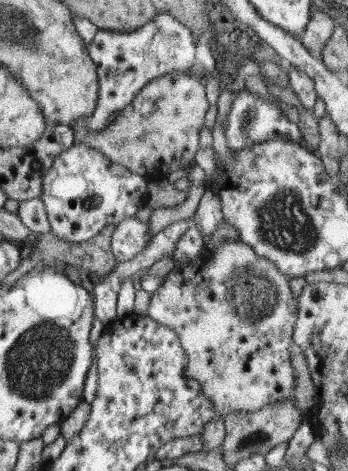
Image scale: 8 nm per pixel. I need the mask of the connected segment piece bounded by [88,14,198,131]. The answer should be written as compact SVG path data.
M168 14L157 15L154 21L144 27L136 28L133 32L112 32L99 29L95 40L88 44L88 52L90 52L91 59L98 65L99 78L99 102L88 120L88 131L102 131L110 121L116 122L122 109L130 105L132 99L136 98L152 80L166 76L172 71L192 73L196 62L195 56L198 56L192 30Z

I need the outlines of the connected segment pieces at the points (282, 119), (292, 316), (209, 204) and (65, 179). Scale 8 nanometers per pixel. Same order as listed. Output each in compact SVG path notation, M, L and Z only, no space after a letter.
M247 89L233 96L228 118L224 122L224 133L226 133L226 146L230 150L242 149L246 145L250 146L254 143L268 141L268 139L282 139L300 143L303 140L299 125L288 120L288 116L274 102L262 100Z
M229 239L226 240L226 242L222 242L222 244L220 244L220 246L216 249L218 249L216 256L222 256L224 252L228 252L228 278L232 278L232 280L234 280L234 274L242 274L240 278L246 278L246 274L250 272L252 276L254 276L254 274L258 274L258 276L260 276L266 284L272 284L272 286L276 288L276 292L278 292L278 302L274 304L274 308L272 308L266 316L262 316L262 318L258 318L258 320L242 320L242 318L238 316L238 310L236 310L236 306L234 306L234 300L232 300L230 296L226 296L226 294L228 294L228 288L226 288L224 284L220 284L220 286L212 286L212 284L204 282L204 278L200 276L200 268L202 268L204 258L206 258L204 253L208 251L208 254L210 254L210 250L204 246L200 254L198 254L198 258L196 258L196 260L188 260L188 262L174 262L174 267L166 275L164 275L164 284L162 284L158 290L154 290L154 292L151 293L148 316L152 317L155 321L159 321L160 324L168 325L168 328L174 329L174 331L176 331L176 335L180 336L180 344L183 345L184 351L186 351L188 355L188 374L190 374L190 376L194 376L195 380L199 381L199 384L203 386L204 396L208 396L208 400L210 400L210 402L212 402L212 406L216 408L215 417L226 418L231 413L240 413L241 411L246 414L254 413L257 412L257 410L260 410L260 408L264 409L268 406L268 404L270 404L270 402L276 402L276 400L290 400L290 398L294 396L294 392L296 392L296 378L294 377L292 362L290 362L290 344L293 342L294 325L296 324L296 319L298 318L298 298L295 298L292 293L292 280L290 276L284 276L284 274L276 268L276 264L274 264L274 262L266 258L256 256L255 250L252 250L248 244L244 244L244 242L239 239Z
M208 188L201 197L194 215L188 221L192 224L191 226L202 230L201 235L214 235L218 226L224 226L220 196Z
M75 144L58 154L52 166L44 173L42 193L48 222L53 235L68 243L84 243L102 234L105 227L117 225L124 218L130 218L146 198L146 184L138 188L138 173L108 160L100 150Z

